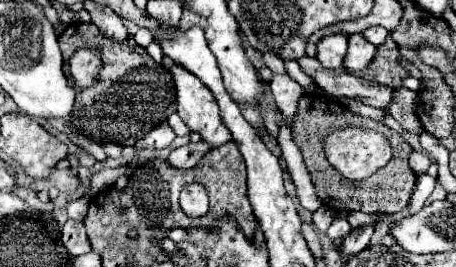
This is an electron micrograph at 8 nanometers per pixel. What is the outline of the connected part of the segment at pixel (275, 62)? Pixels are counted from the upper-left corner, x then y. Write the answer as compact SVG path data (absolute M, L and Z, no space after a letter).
M266 53L263 55L265 65L276 74L286 74L287 72L284 68L283 61L278 58L274 53Z

